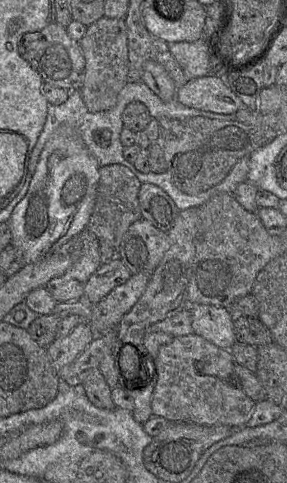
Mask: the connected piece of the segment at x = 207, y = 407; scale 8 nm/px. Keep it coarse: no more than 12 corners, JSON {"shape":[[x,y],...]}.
{"shape":[[174,337],[154,359],[152,414],[246,426],[256,402],[230,350]]}

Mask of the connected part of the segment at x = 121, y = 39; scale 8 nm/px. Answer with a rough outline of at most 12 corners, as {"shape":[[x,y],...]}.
{"shape":[[103,16],[79,41],[89,112],[128,82],[124,18]]}

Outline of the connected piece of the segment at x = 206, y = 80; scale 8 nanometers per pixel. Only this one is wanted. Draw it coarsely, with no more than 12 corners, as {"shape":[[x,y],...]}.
{"shape":[[215,75],[176,90],[184,106],[217,114],[246,108]]}

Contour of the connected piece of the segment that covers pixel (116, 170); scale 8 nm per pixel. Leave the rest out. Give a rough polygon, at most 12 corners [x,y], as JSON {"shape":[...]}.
{"shape":[[120,164],[100,167],[87,229],[117,249],[142,219],[142,183]]}

